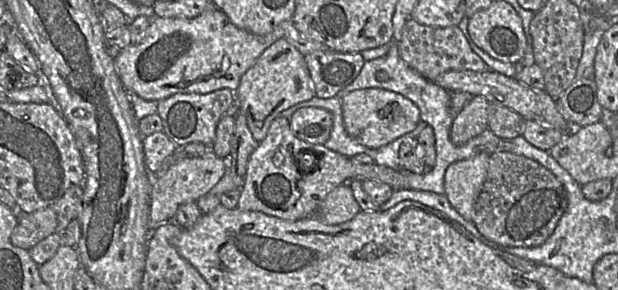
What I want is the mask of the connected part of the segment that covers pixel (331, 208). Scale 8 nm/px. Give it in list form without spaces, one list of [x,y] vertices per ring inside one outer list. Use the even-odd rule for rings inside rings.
[[[342,184],[328,193],[315,216],[324,224],[338,225],[351,220],[360,211],[349,184]]]

